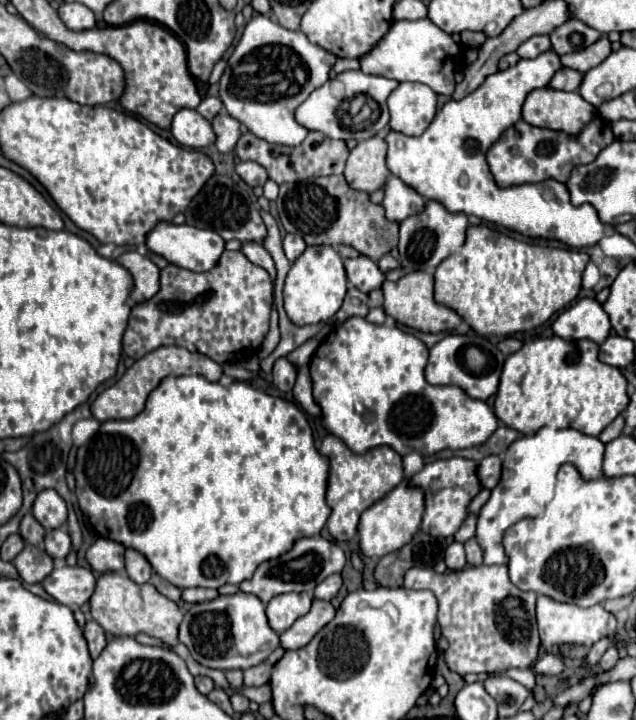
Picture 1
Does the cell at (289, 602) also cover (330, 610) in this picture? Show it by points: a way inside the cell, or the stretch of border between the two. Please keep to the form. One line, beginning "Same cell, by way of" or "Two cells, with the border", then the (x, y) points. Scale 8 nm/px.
Two cells, with the border (280, 634), (290, 629), (300, 617), (303, 617), (310, 611), (313, 598)

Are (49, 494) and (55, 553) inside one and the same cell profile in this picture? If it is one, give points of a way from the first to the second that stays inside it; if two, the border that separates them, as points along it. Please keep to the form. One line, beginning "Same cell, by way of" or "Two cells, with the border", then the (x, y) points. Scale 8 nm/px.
Two cells, with the border (47, 530), (66, 527)

